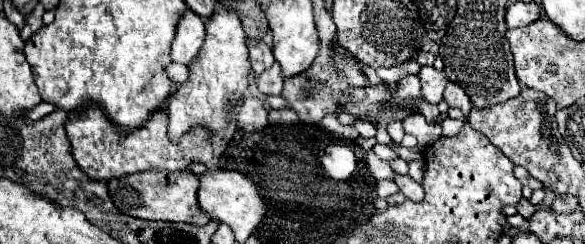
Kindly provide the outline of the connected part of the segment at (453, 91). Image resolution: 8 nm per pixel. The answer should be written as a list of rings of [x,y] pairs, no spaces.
[[[448,83],[448,85],[446,85],[446,89],[444,89],[444,101],[448,103],[448,107],[460,109],[464,115],[468,115],[470,109],[472,109],[468,95],[466,95],[464,89],[462,89],[460,85],[456,85],[456,83]]]

